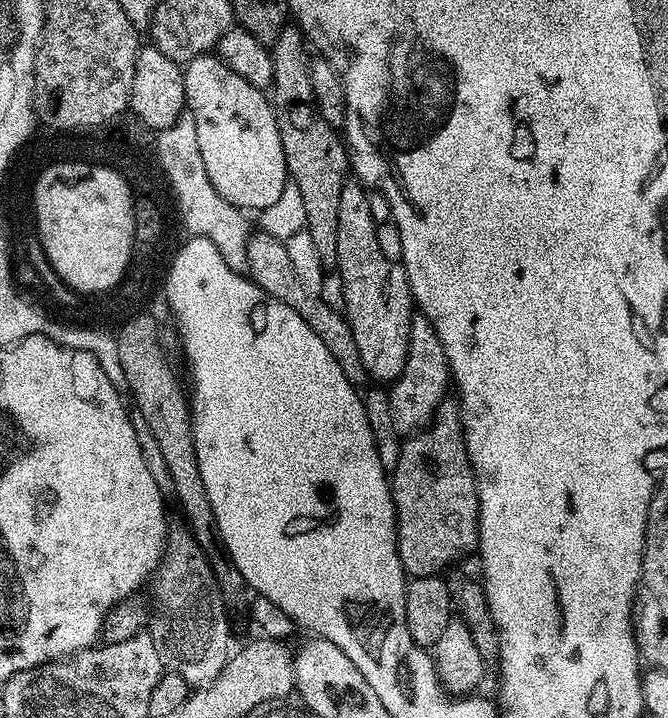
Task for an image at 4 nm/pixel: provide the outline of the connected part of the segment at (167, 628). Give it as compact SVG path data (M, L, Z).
M173 531L166 541L164 557L150 577L150 588L151 584L150 600L155 611L150 616L150 635L160 655L161 665L169 672L178 673L189 689L199 690L207 687L214 682L214 678L218 678L230 655L228 612L224 609L226 600L221 593L217 575L212 571L209 557L204 557L204 552L196 545L194 537L187 536L184 532Z

